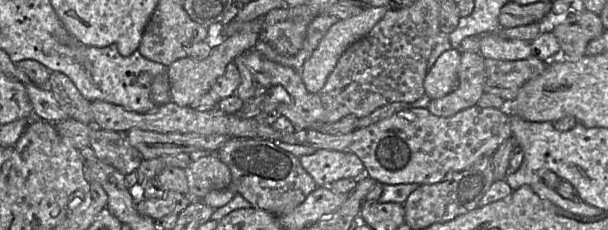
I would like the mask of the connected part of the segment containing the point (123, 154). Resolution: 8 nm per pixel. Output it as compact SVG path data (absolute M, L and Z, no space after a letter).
M94 127L89 147L98 160L115 167L124 176L135 172L143 160L140 152L128 143L124 133Z

